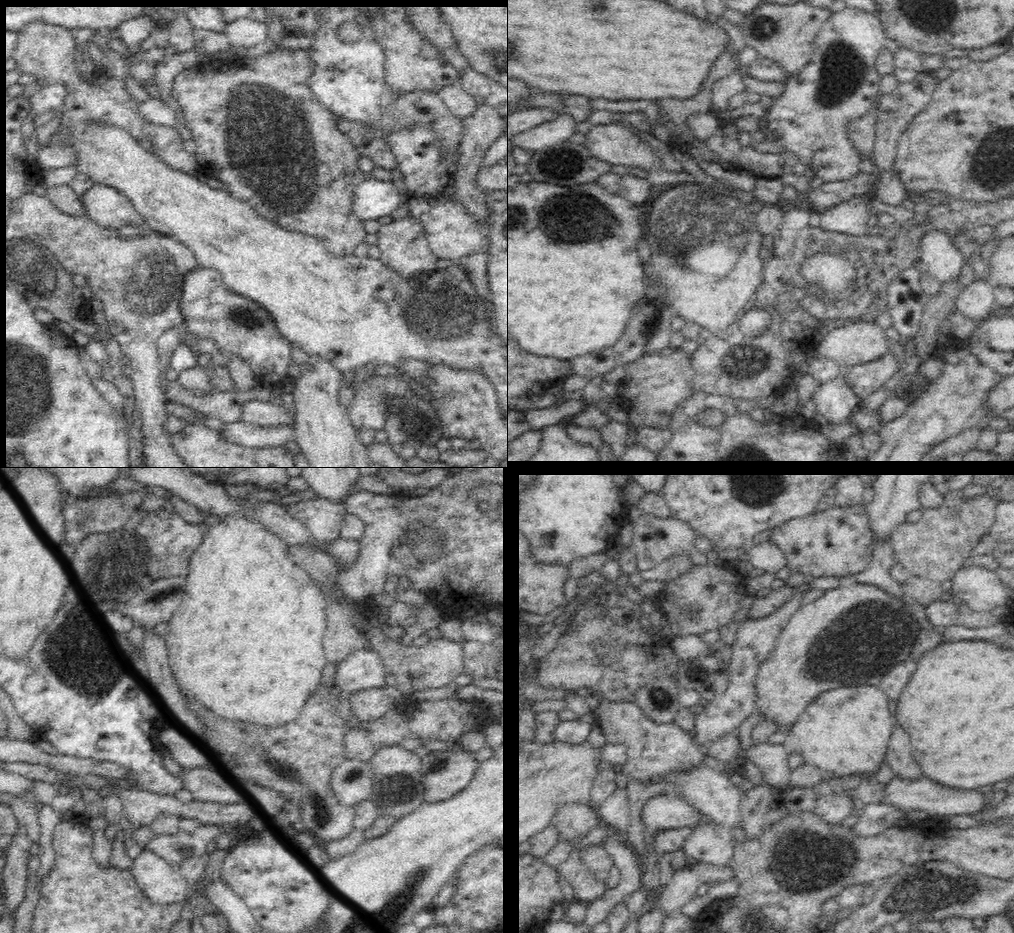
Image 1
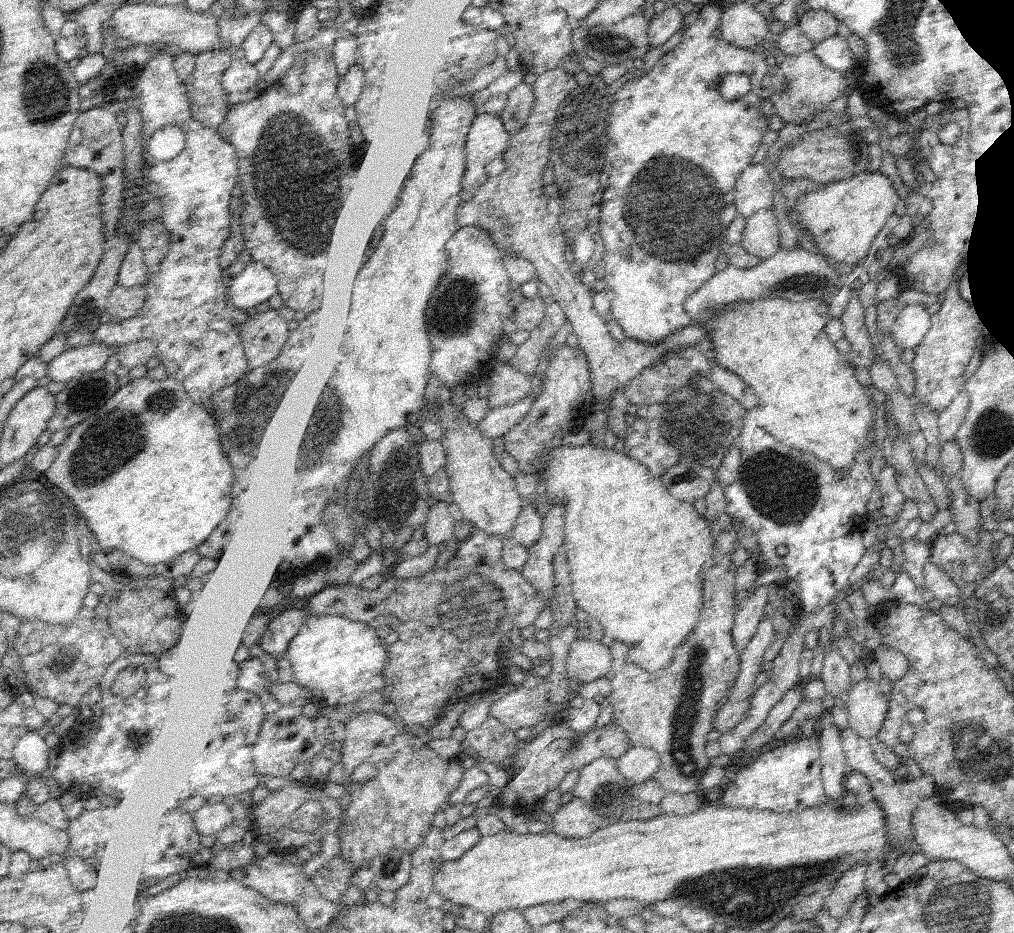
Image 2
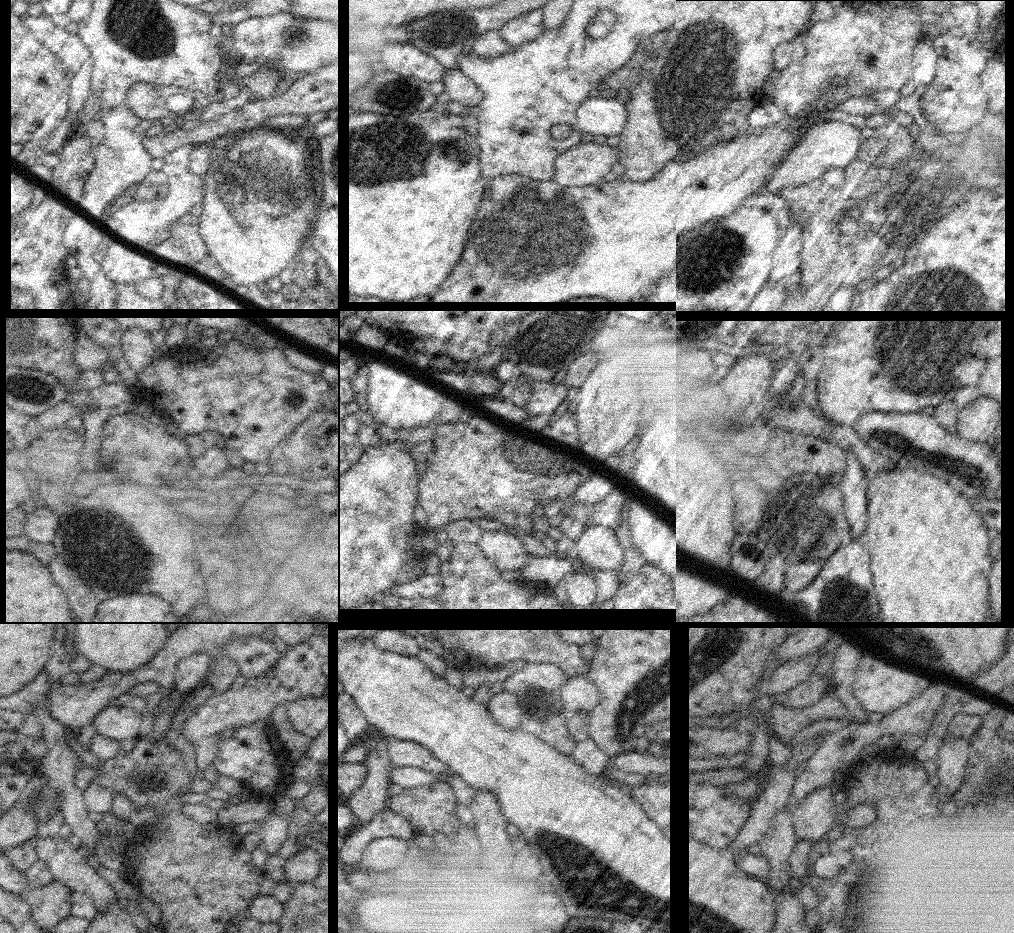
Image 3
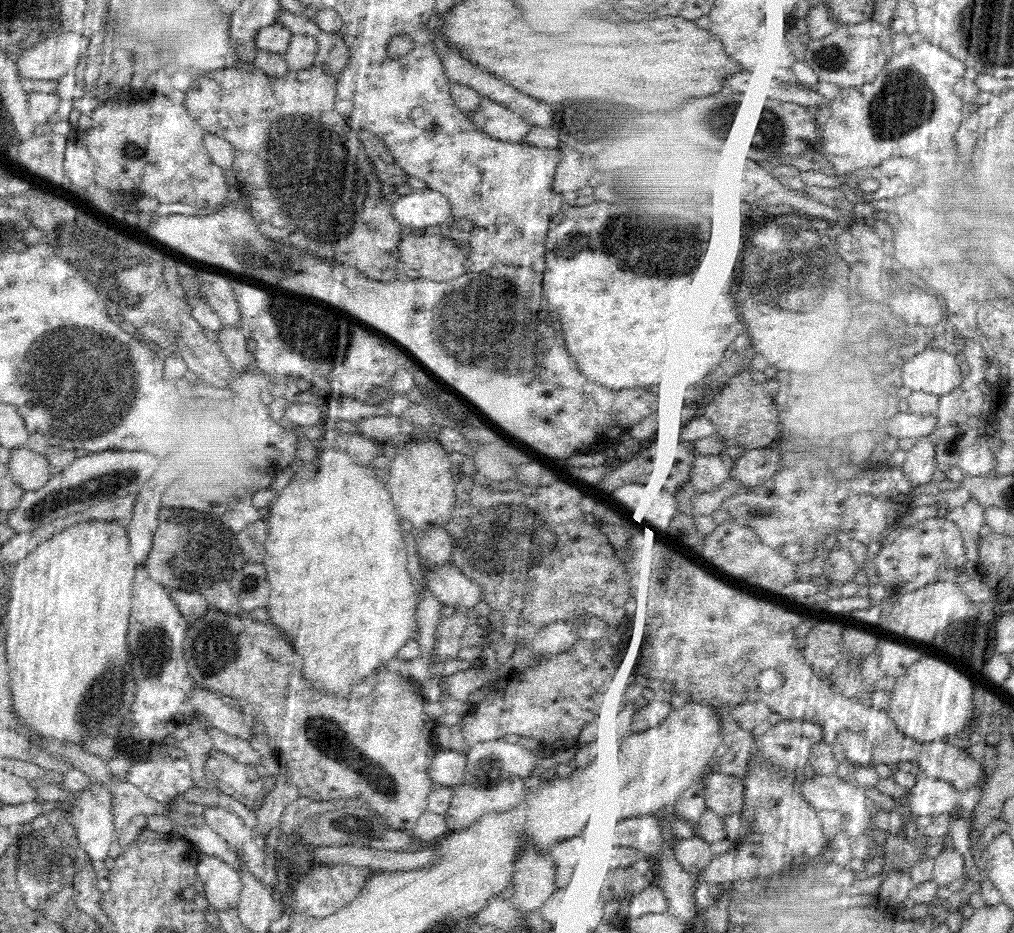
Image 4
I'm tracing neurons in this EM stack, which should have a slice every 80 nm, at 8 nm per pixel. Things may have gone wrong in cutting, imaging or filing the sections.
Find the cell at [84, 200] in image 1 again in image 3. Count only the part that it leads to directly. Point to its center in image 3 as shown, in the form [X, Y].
[835, 143]

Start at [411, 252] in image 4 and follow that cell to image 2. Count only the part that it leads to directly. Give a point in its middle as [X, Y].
[264, 336]

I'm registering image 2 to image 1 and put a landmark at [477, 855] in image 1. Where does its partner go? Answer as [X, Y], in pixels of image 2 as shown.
[589, 898]

